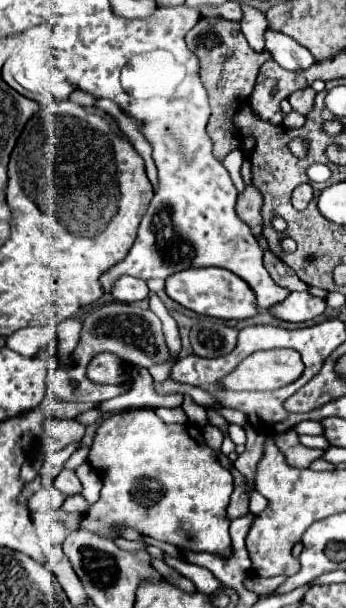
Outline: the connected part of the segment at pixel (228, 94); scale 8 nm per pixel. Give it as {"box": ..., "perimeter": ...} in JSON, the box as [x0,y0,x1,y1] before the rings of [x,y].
{"box":[185,17,271,159],"perimeter":[[[203,17],[199,23],[187,33],[185,37],[187,47],[197,55],[199,59],[199,77],[203,81],[203,87],[207,89],[209,103],[211,103],[211,117],[207,123],[207,135],[213,141],[213,155],[215,159],[223,159],[229,151],[235,149],[235,139],[241,139],[241,133],[233,125],[233,115],[237,109],[241,109],[249,99],[257,71],[271,58],[269,51],[253,51],[239,31],[237,21],[229,21],[223,17]]]}

